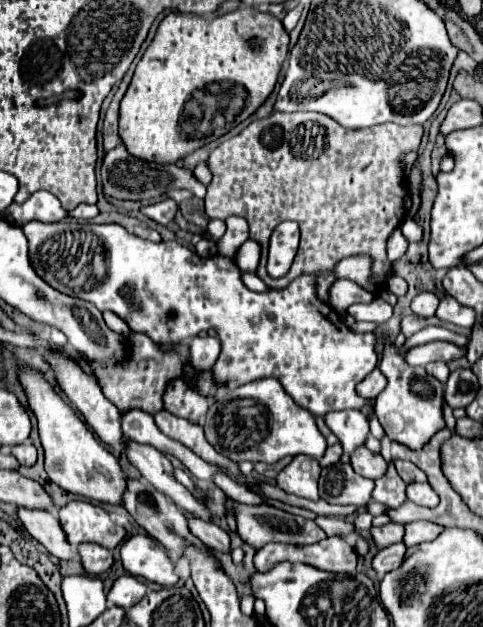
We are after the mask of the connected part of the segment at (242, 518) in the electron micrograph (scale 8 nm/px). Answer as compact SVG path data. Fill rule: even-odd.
M225 499L225 507L227 511L235 513L235 523L237 523L237 535L251 545L253 549L261 549L267 543L291 543L291 545L309 545L309 543L317 543L321 539L325 539L325 531L321 527L315 525L315 521L311 519L303 519L291 513L285 513L281 509L269 507L269 505L245 505L233 499Z

